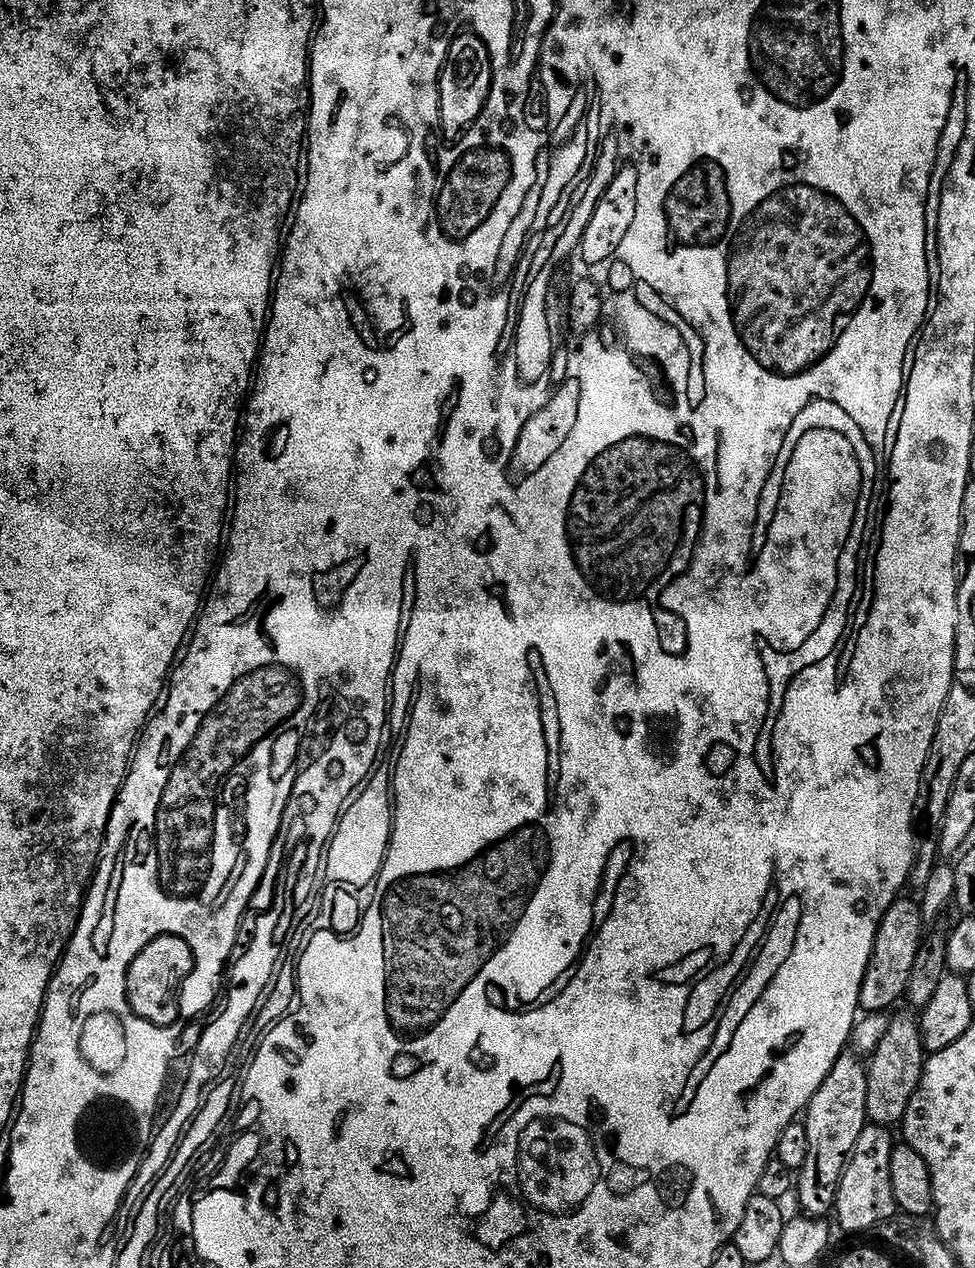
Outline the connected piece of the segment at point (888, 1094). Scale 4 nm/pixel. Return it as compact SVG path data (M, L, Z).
M908 1014L896 1015L887 1026L866 1070L868 1073L867 1098L870 1102L880 1100L880 1110L888 1114L890 1123L897 1125L903 1121L910 1098L920 1085L925 1059L926 1049L917 1019Z

